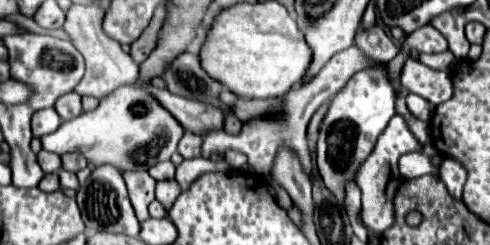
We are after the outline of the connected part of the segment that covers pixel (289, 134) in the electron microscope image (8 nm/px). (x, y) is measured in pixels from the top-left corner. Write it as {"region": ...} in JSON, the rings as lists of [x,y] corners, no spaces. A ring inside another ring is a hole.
{"region":[[[350,46],[338,54],[334,54],[326,64],[324,68],[312,76],[308,82],[300,84],[298,88],[290,90],[286,96],[282,96],[282,110],[280,112],[272,112],[272,114],[266,114],[266,116],[260,116],[260,118],[250,118],[242,124],[242,130],[234,136],[234,134],[228,134],[224,130],[210,130],[204,134],[204,140],[202,140],[202,156],[210,158],[212,154],[220,154],[224,156],[226,150],[238,150],[242,154],[248,156],[248,162],[250,166],[268,182],[268,190],[270,190],[270,196],[274,198],[274,202],[290,212],[292,210],[292,200],[288,196],[288,192],[278,186],[272,178],[272,168],[274,168],[274,160],[276,160],[276,154],[280,148],[288,148],[292,154],[298,156],[300,164],[302,164],[302,170],[310,176],[312,174],[312,156],[310,156],[310,148],[308,148],[308,138],[306,138],[306,128],[308,128],[308,122],[312,118],[312,114],[328,100],[332,98],[340,88],[346,86],[346,82],[356,74],[360,72],[362,68],[368,68],[370,64],[378,64],[374,60],[368,60],[356,46]]]}

